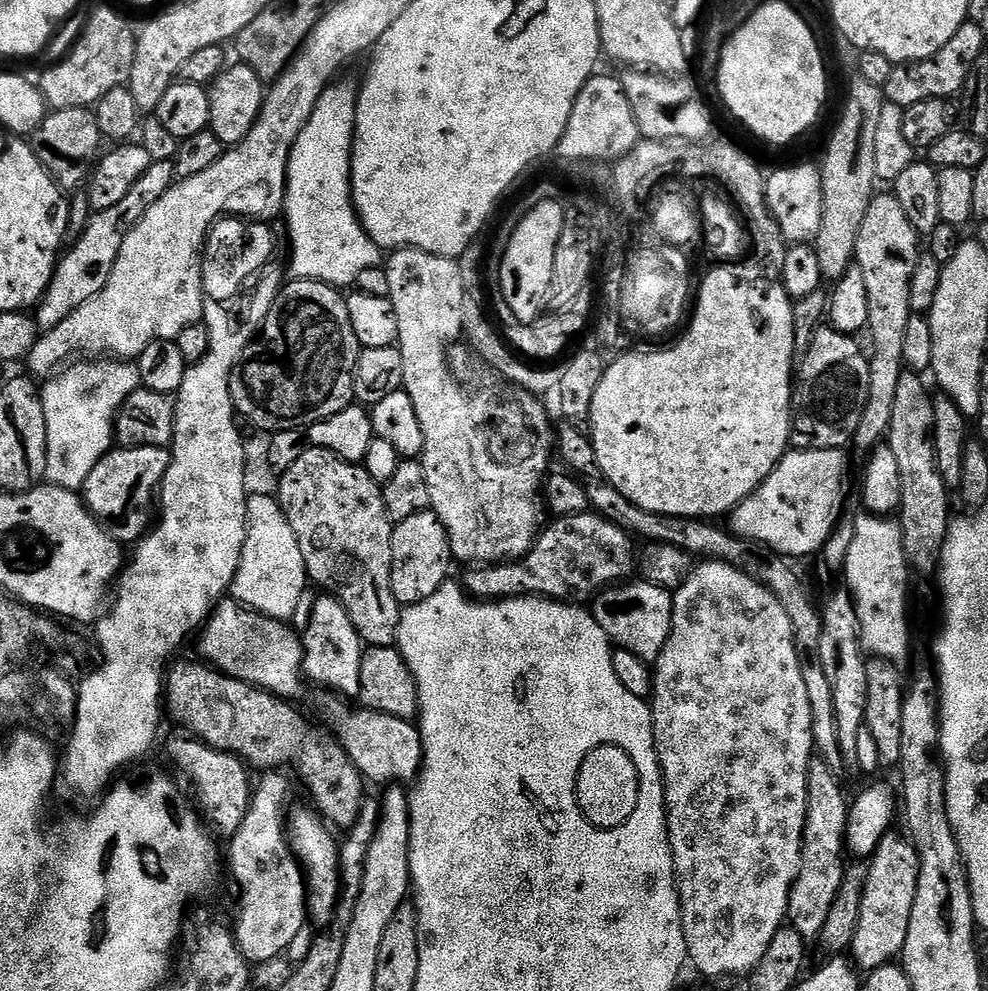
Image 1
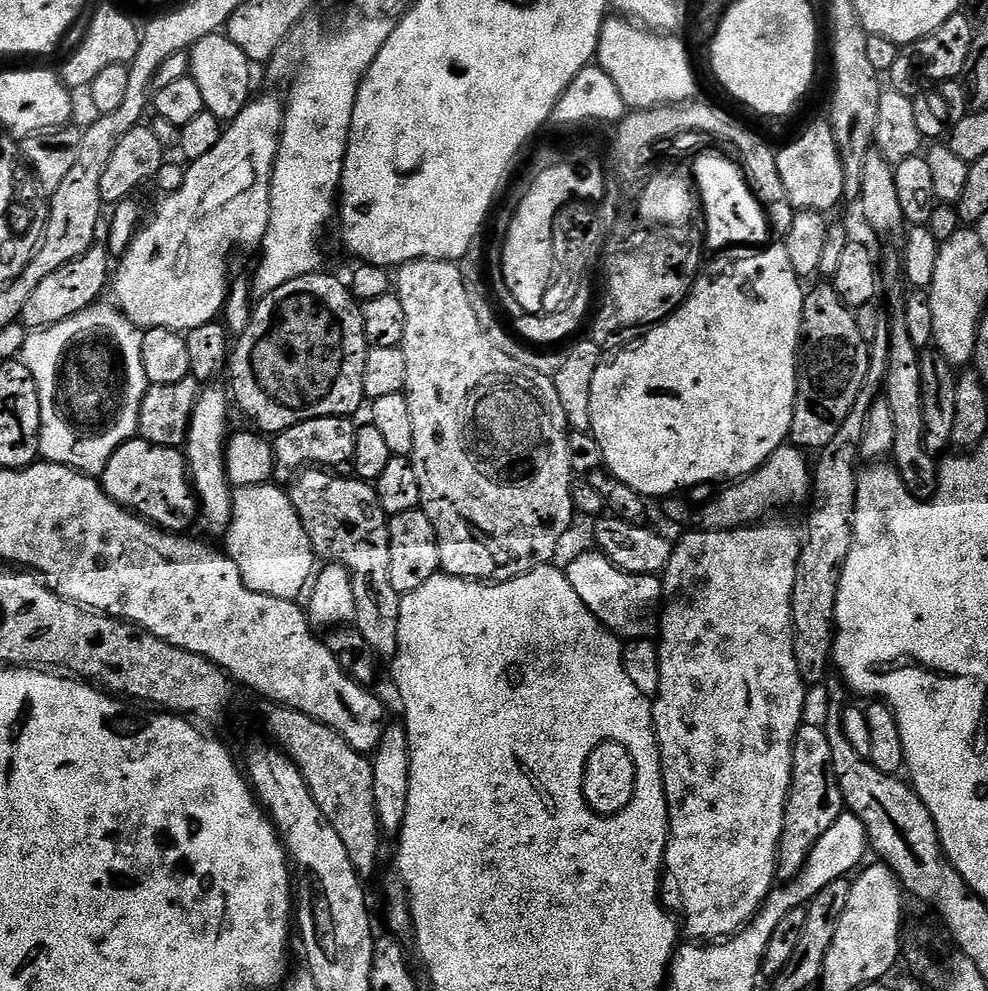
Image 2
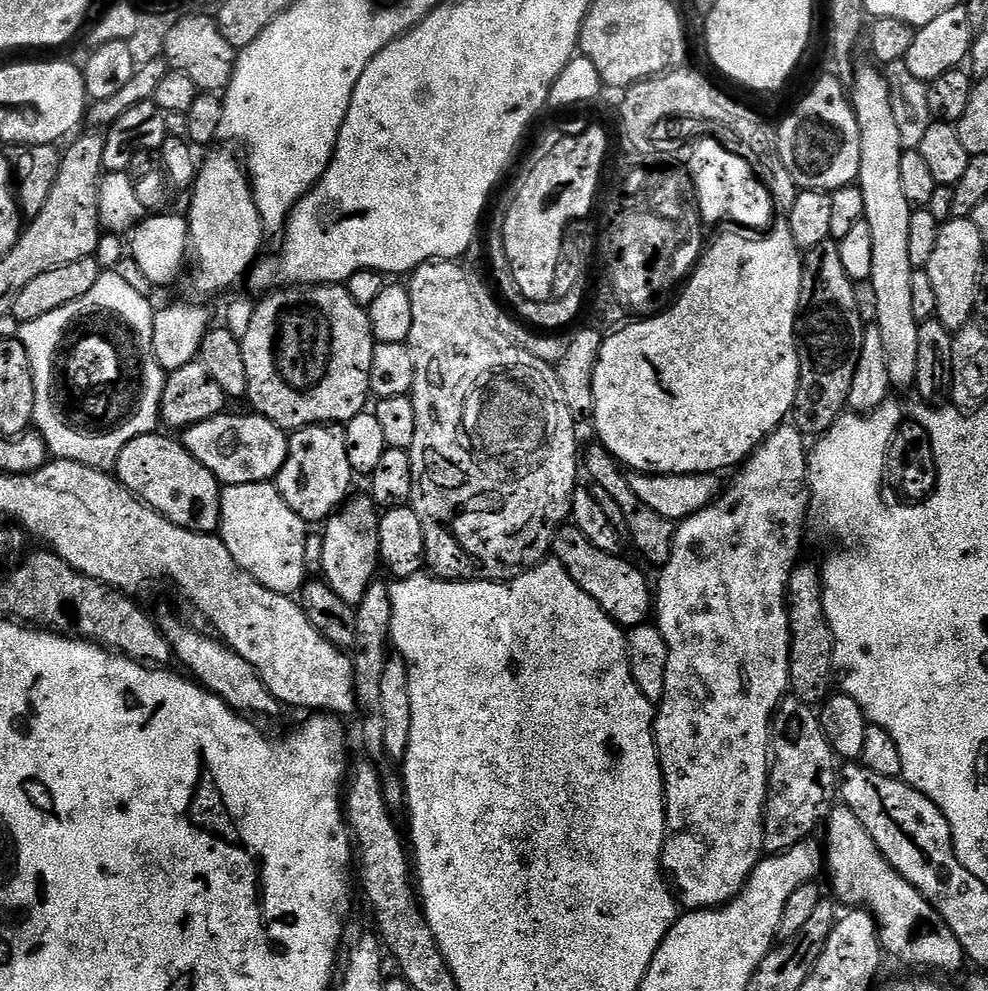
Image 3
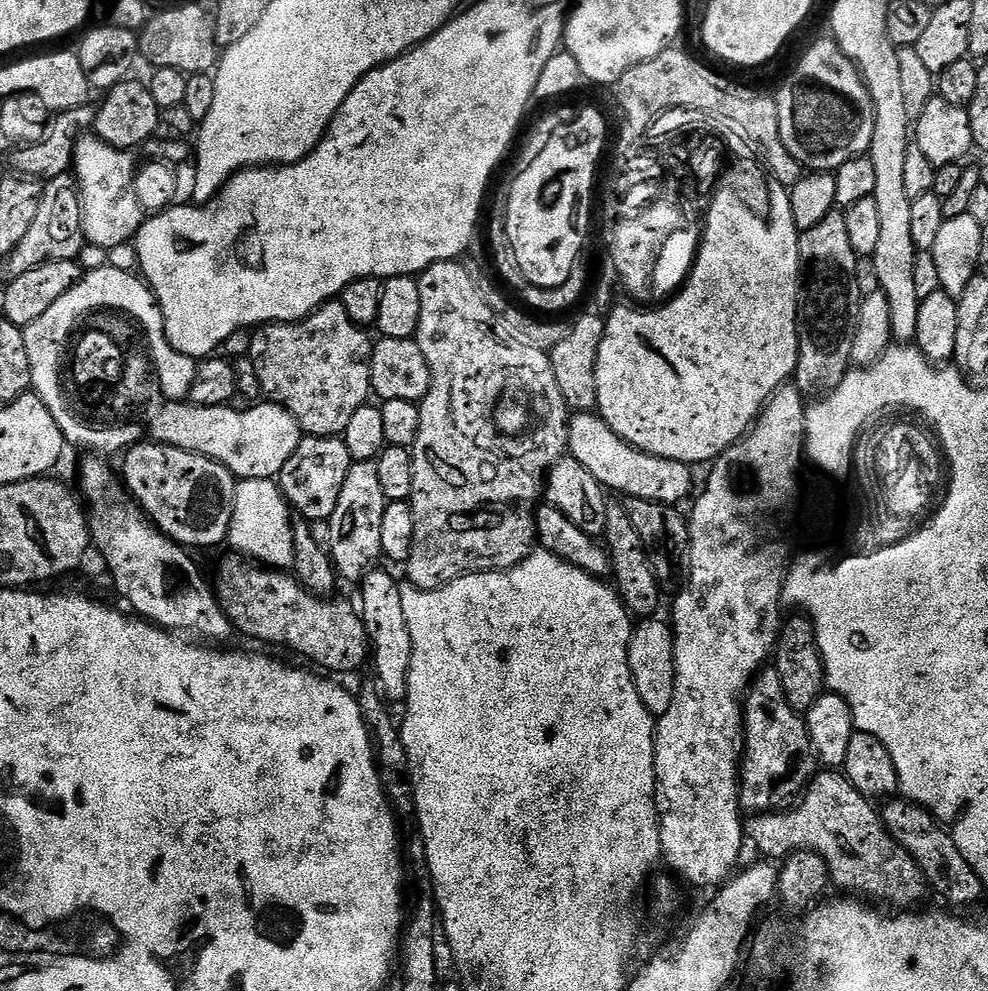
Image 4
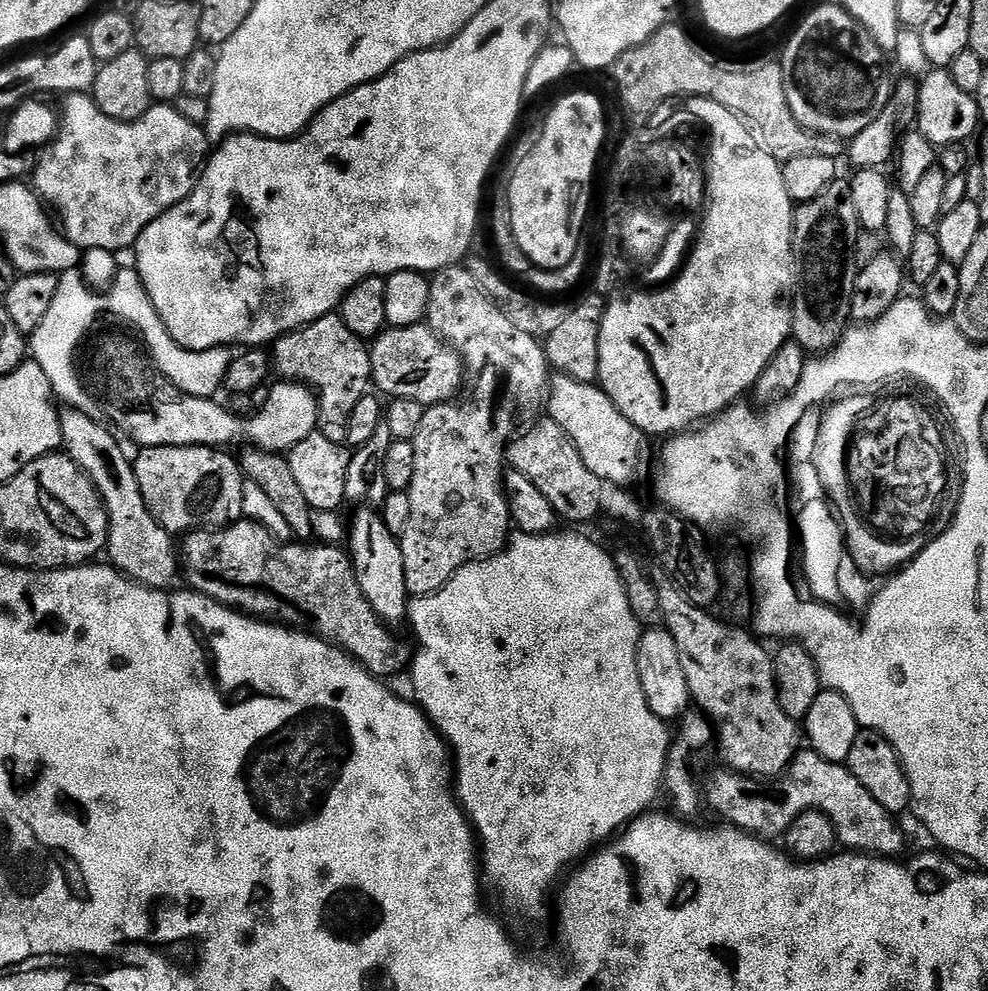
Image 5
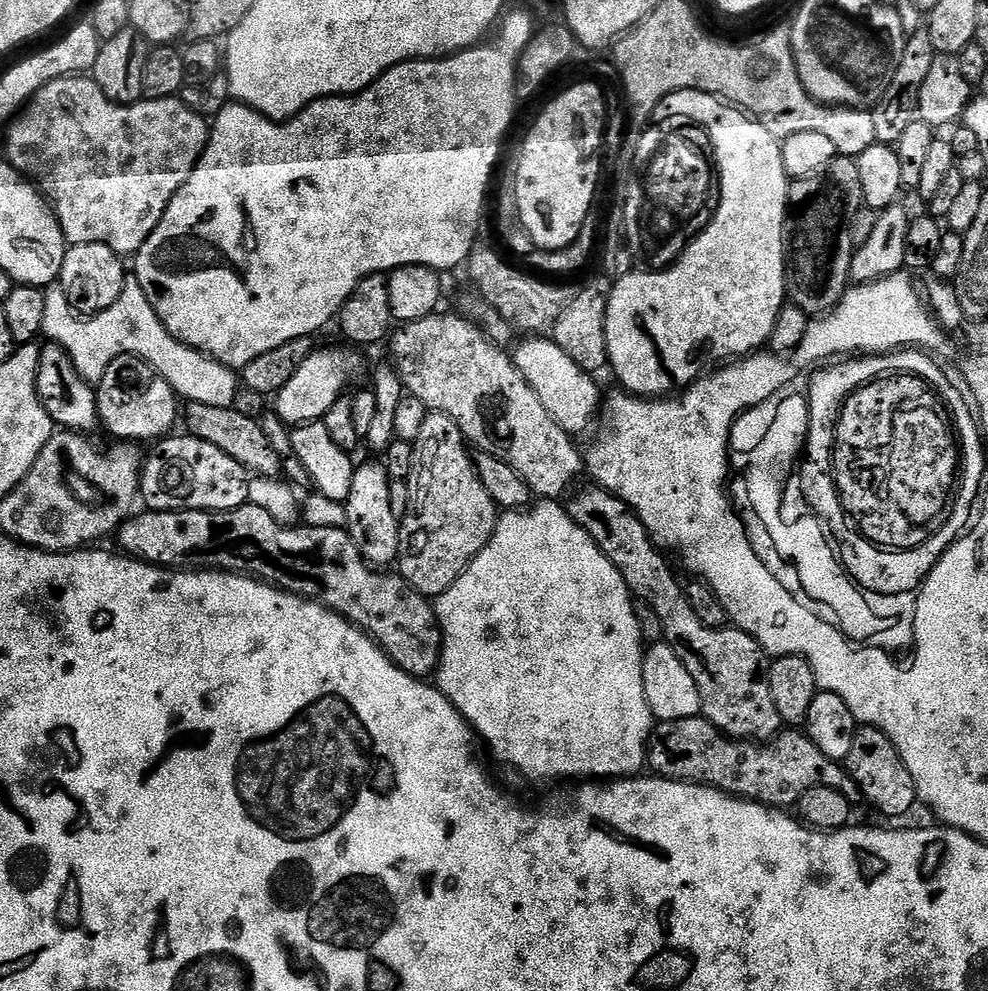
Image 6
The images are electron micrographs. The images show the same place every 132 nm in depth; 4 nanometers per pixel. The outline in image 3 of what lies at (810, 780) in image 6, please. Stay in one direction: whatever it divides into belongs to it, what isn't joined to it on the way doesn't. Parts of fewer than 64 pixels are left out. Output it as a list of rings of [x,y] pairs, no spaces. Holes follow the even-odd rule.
[[[843,806],[833,807],[828,814],[827,828],[826,876],[828,872],[831,895],[841,905],[844,903],[849,909],[866,911],[876,919],[876,932],[885,953],[908,968],[921,968],[924,974],[962,971],[966,957],[958,938],[954,938],[954,930],[946,926],[926,897],[910,886],[890,862],[886,862],[874,838],[866,834],[866,826],[854,818],[852,811]]]

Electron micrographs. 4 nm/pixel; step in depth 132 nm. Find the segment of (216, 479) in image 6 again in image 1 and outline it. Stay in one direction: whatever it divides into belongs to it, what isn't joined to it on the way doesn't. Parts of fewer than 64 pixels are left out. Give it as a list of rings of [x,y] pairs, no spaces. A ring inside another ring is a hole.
[[[116,446],[105,453],[86,478],[82,489],[83,501],[89,512],[109,533],[114,534],[117,540],[135,541],[153,519],[154,501],[157,499],[160,483],[164,481],[164,475],[168,469],[169,455],[168,448]],[[144,523],[146,523],[145,528]]]

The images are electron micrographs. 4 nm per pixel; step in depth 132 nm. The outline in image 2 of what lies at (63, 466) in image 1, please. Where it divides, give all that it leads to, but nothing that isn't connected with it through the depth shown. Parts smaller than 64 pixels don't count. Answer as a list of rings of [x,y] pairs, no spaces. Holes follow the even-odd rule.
[[[99,300],[84,311],[52,327],[31,331],[20,359],[38,386],[40,456],[47,462],[66,465],[88,476],[101,477],[114,450],[138,434],[138,417],[146,390],[151,388],[142,363],[143,329],[125,318],[113,303]]]

